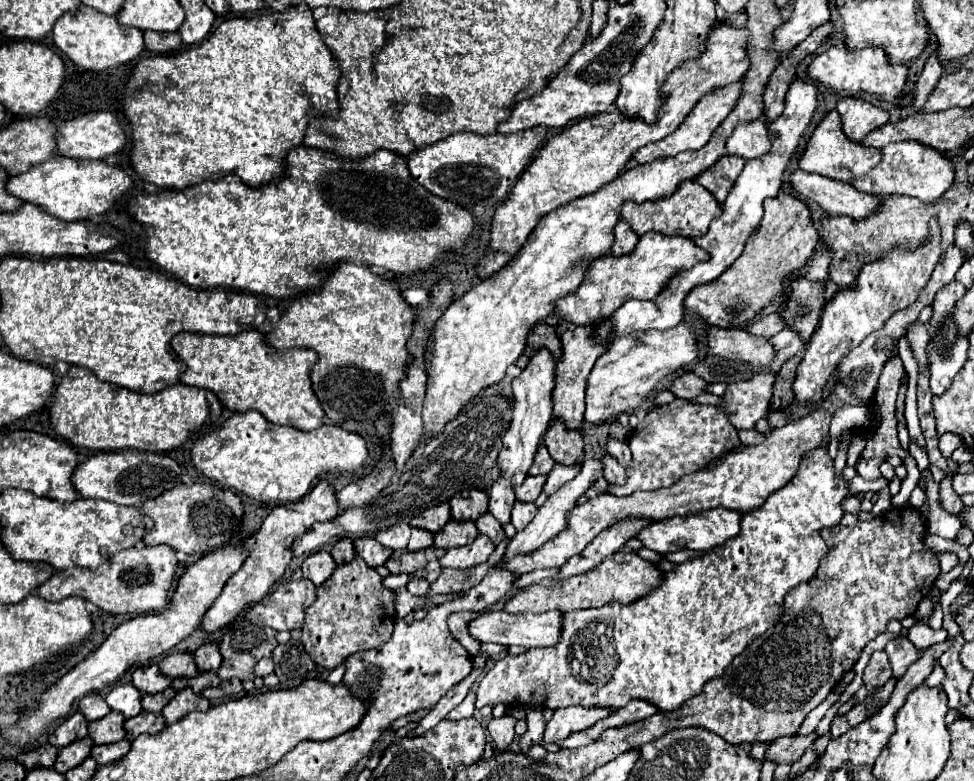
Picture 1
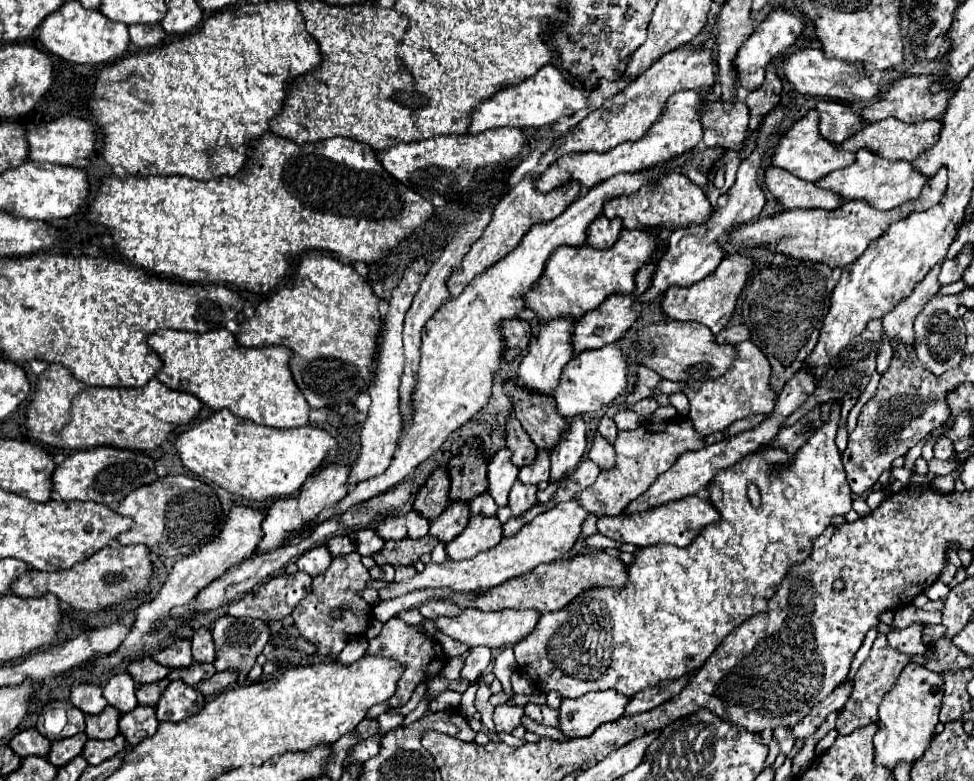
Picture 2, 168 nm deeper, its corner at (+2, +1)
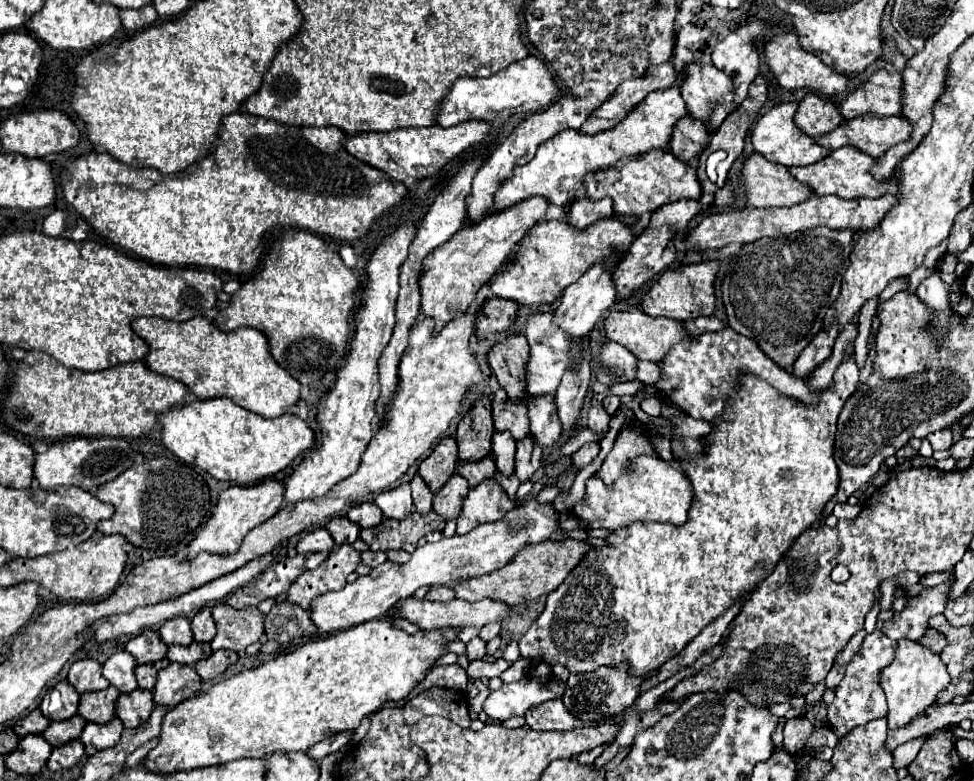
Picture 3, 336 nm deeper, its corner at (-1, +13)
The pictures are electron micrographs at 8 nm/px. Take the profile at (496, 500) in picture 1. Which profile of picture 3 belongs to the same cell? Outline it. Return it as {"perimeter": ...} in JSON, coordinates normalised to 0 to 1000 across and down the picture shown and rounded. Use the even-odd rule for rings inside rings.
{"perimeter":[[[521,552],[506,557],[506,585],[510,603],[518,611],[525,611],[529,590],[529,562]]]}

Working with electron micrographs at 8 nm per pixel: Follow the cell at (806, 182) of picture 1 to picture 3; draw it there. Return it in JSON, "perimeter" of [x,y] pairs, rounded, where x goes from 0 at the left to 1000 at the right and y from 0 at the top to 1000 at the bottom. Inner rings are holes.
{"perimeter":[[[773,196],[763,214],[761,234],[773,265],[810,265],[833,252],[831,237],[814,229],[810,214]]]}

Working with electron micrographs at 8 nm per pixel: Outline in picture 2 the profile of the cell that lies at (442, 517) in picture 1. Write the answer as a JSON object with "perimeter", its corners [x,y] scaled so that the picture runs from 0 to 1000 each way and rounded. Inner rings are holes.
{"perimeter":[[[448,601],[429,629],[425,641],[425,654],[435,659],[437,665],[448,665],[458,652],[460,629],[462,629],[460,606],[454,601]]]}

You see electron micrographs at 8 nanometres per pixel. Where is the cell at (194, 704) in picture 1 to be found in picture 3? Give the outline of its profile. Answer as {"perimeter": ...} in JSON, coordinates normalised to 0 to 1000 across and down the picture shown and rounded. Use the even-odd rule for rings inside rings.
{"perimeter":[[[176,849],[161,864],[159,877],[159,903],[165,905],[180,905],[190,895],[196,895],[202,890],[206,880],[206,867],[200,862],[198,854]]]}

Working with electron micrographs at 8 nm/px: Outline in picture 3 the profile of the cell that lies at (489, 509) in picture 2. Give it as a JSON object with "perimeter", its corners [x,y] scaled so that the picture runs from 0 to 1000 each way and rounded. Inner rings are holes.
{"perimeter":[[[498,585],[496,590],[490,590],[490,593],[471,593],[469,601],[467,601],[471,608],[475,608],[484,624],[490,624],[494,616],[498,613],[504,613],[508,611],[510,601],[508,601],[508,593],[504,585]]]}

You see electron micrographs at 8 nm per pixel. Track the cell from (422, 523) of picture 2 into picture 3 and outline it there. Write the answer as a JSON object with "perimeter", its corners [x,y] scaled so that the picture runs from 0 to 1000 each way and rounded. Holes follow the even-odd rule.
{"perimeter":[[[426,608],[426,611],[424,611],[424,616],[422,616],[420,621],[422,621],[424,647],[426,647],[426,652],[428,652],[432,659],[440,657],[440,654],[443,654],[443,644],[445,644],[445,631],[436,624],[434,613],[432,613],[430,608]]]}

